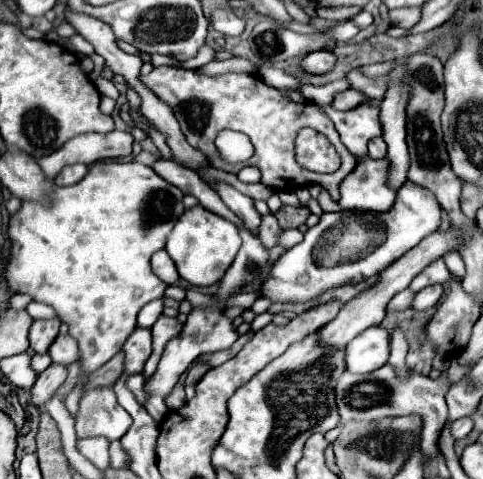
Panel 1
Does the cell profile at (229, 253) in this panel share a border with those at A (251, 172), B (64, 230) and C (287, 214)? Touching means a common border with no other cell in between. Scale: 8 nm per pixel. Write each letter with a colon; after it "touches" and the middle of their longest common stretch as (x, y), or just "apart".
A: apart
B: touches (172, 229)
C: apart

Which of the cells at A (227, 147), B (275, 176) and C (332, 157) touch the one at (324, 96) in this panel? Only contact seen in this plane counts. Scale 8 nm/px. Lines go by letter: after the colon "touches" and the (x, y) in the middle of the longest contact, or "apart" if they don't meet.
A: apart
B: touches (312, 102)
C: apart

